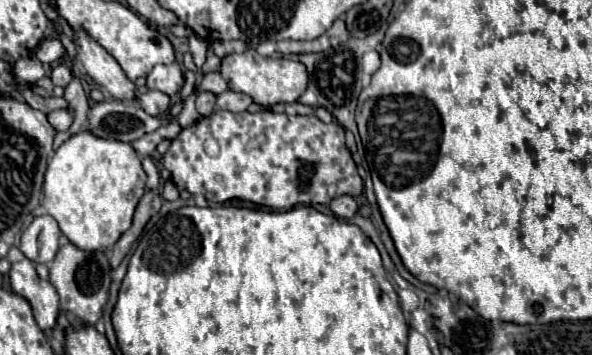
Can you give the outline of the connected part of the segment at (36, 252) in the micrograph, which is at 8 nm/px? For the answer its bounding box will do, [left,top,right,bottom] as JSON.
[19,216,59,264]

